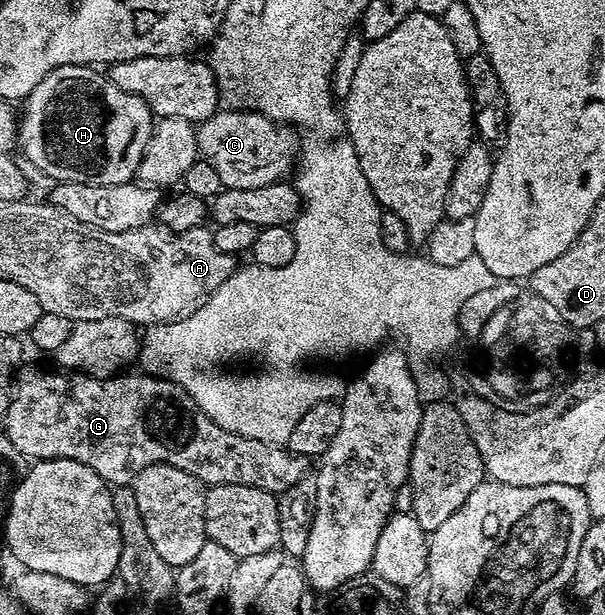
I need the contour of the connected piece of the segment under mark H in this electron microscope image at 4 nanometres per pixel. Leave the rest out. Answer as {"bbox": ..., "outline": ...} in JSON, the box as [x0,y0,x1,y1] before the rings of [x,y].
{"bbox":[18,65,154,186],"outline":[[[91,65],[87,66],[66,66],[58,70],[51,70],[48,75],[41,80],[41,82],[34,88],[34,92],[30,92],[28,94],[28,97],[23,99],[22,107],[24,106],[24,114],[23,110],[22,113],[19,115],[18,118],[18,146],[19,149],[24,149],[24,155],[23,157],[29,162],[30,164],[34,164],[41,170],[42,172],[46,172],[52,179],[54,179],[56,182],[81,182],[82,184],[94,184],[95,186],[109,186],[110,184],[122,184],[123,182],[130,182],[133,181],[137,177],[138,171],[140,169],[140,161],[142,160],[142,156],[146,152],[146,144],[150,140],[150,136],[152,135],[152,127],[154,125],[154,115],[150,107],[147,106],[147,104],[138,97],[137,95],[132,95],[130,92],[123,91],[122,88],[117,86],[116,83],[112,83],[109,75],[107,73],[102,72],[102,74],[99,74],[99,69],[93,68]]]}

